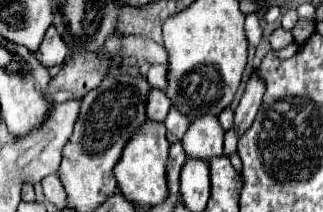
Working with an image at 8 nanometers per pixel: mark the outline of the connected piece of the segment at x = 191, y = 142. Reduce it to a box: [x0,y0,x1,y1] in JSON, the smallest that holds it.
[183,114,223,160]

